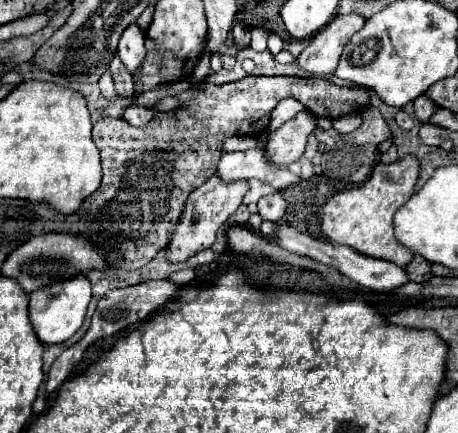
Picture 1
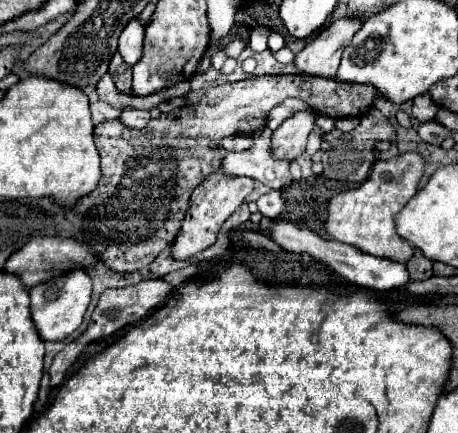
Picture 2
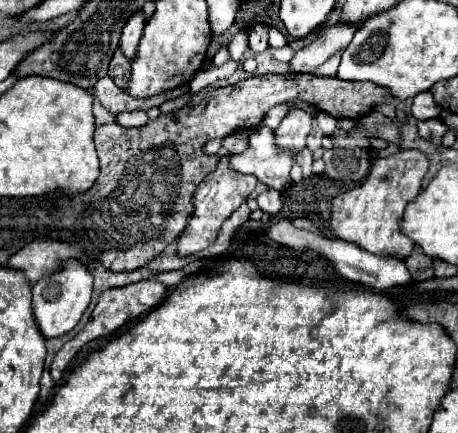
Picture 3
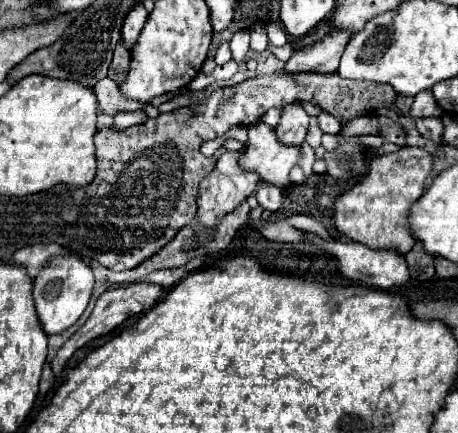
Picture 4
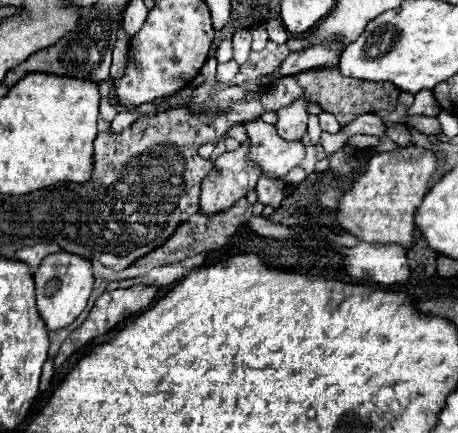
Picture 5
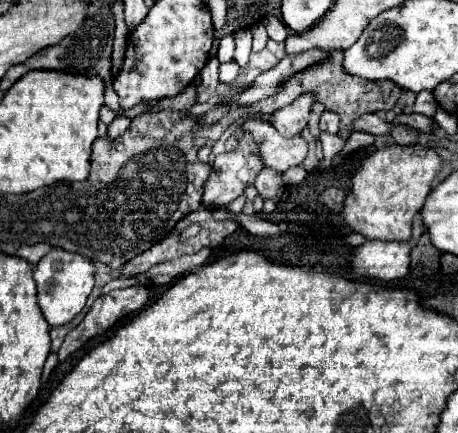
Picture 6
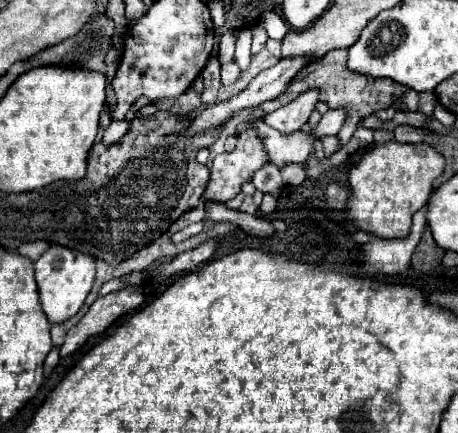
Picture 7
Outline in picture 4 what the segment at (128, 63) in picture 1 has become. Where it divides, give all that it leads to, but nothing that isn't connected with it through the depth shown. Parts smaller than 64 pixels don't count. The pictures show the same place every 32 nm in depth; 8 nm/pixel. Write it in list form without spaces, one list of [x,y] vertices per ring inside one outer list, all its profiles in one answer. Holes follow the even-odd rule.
[[[138,4],[138,8],[134,8],[126,20],[124,20],[124,28],[122,28],[122,42],[126,46],[128,52],[132,52],[138,36],[140,36],[140,30],[144,28],[144,22],[148,18],[148,12],[144,10],[142,4]]]

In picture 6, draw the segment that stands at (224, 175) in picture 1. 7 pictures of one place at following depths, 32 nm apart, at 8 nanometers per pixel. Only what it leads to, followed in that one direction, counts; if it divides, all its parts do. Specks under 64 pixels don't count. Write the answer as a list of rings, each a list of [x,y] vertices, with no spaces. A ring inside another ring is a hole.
[[[246,120],[241,128],[250,132],[254,142],[258,144],[258,158],[264,168],[272,168],[278,174],[284,174],[292,166],[300,166],[306,158],[308,144],[302,136],[284,138],[276,132],[276,128],[264,120]]]

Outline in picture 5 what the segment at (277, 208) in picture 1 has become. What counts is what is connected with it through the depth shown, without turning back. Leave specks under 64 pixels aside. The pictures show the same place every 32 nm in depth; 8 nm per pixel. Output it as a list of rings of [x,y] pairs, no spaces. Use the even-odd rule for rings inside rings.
[[[260,176],[258,184],[256,184],[256,194],[264,206],[278,208],[282,202],[282,190],[274,190],[274,180],[268,180],[264,176]]]

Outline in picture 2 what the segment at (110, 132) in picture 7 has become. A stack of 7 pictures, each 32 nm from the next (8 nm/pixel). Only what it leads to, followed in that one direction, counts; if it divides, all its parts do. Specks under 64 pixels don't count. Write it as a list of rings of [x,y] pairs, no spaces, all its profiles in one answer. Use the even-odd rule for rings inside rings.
[[[126,108],[120,116],[120,120],[126,124],[126,126],[132,126],[132,128],[144,128],[150,120],[150,110],[136,110],[136,108]]]

